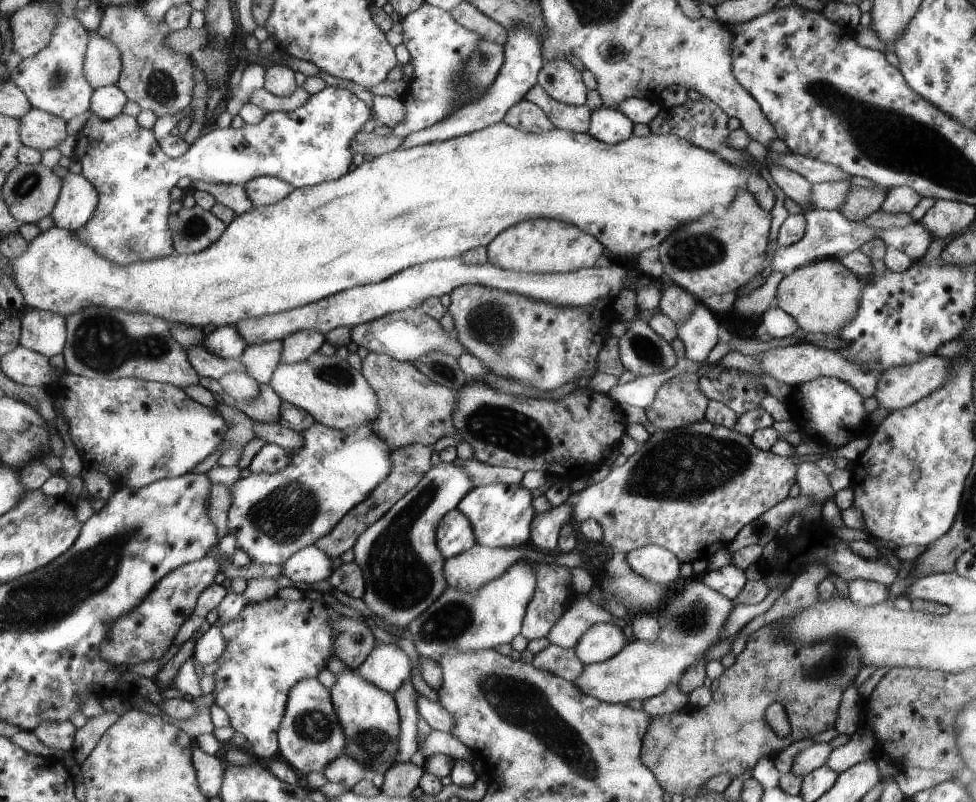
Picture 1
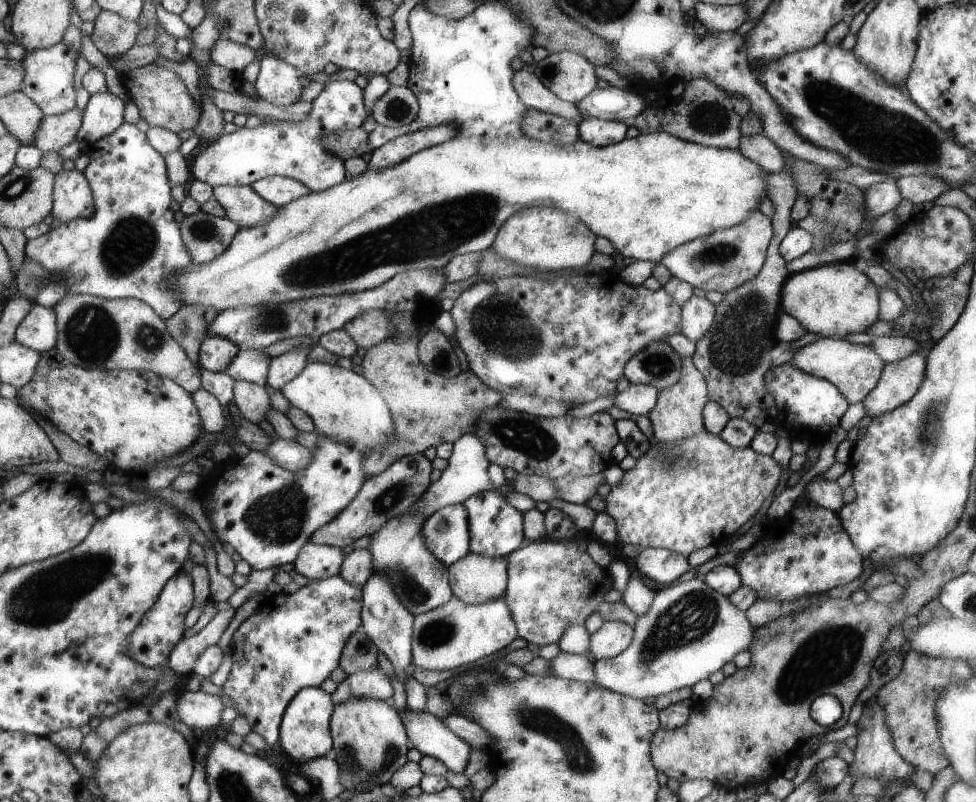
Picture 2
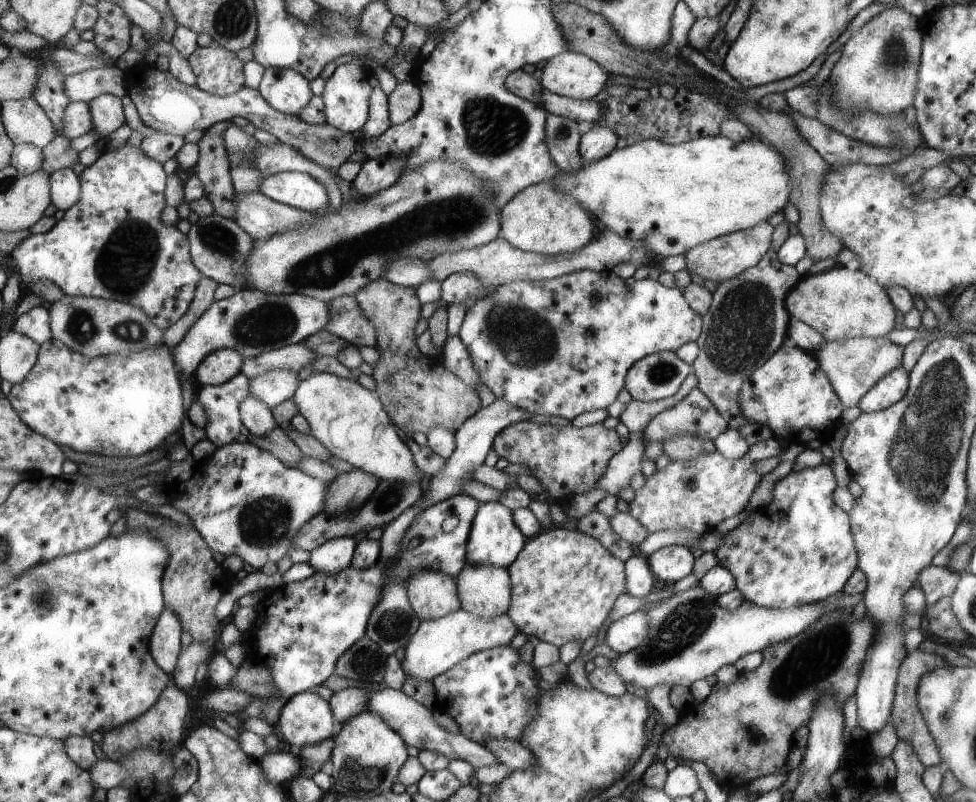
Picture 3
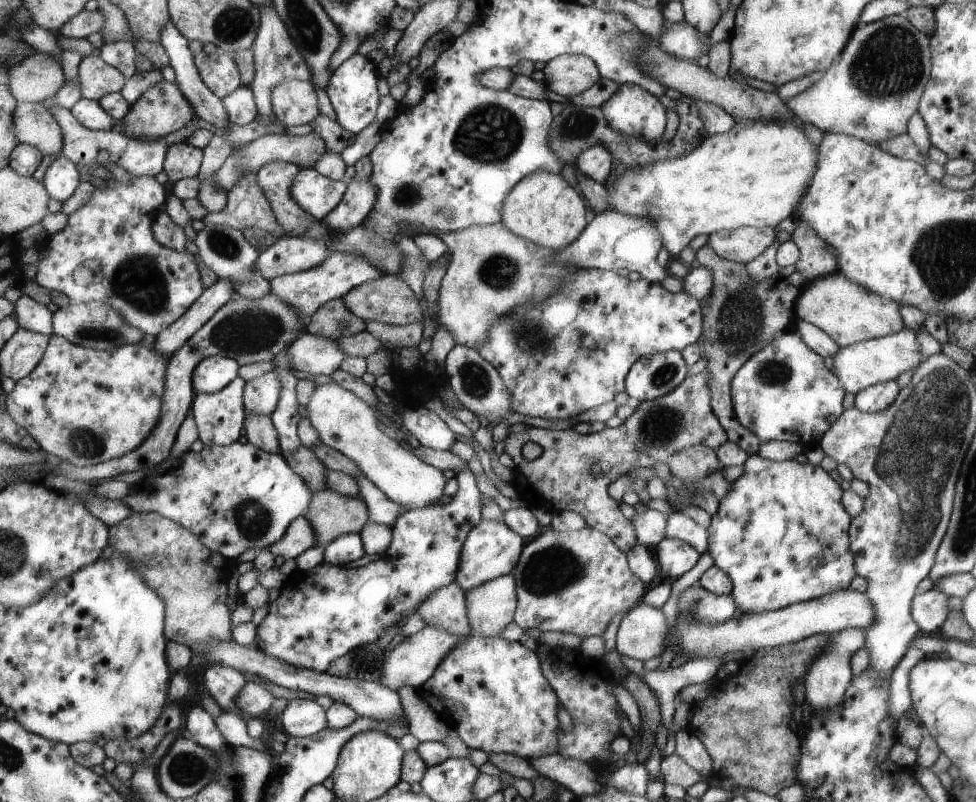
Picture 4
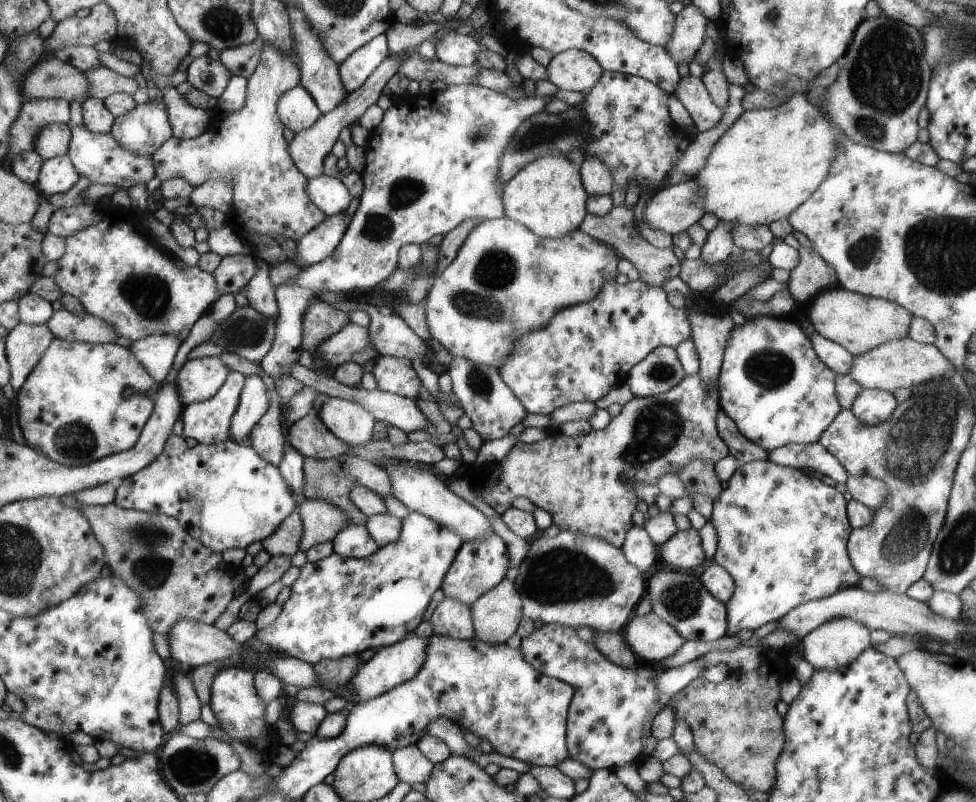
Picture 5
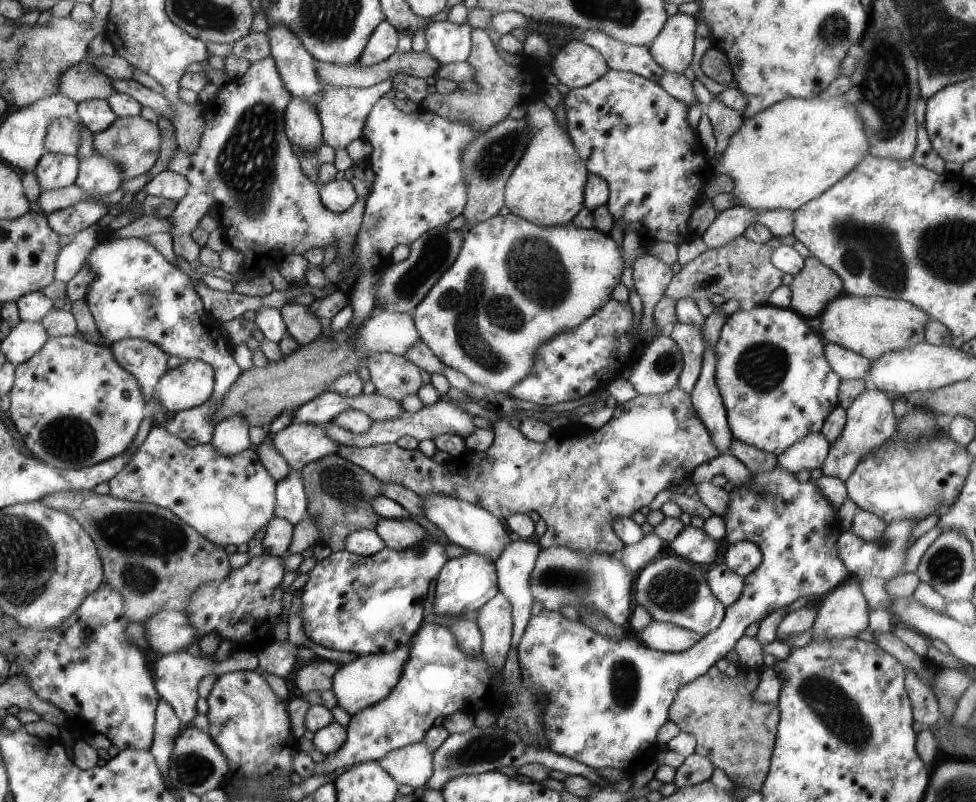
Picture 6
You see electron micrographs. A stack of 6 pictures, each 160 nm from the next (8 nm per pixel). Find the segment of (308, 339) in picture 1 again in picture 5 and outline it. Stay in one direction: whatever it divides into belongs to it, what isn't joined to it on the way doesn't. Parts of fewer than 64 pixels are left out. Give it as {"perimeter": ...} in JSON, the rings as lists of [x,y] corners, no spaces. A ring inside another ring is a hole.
{"perimeter":[[[249,375],[246,377],[244,392],[240,396],[240,405],[232,416],[231,441],[243,442],[253,432],[257,423],[265,416],[265,413],[269,410],[269,394],[267,394],[269,384],[271,385],[270,381],[261,375]]]}

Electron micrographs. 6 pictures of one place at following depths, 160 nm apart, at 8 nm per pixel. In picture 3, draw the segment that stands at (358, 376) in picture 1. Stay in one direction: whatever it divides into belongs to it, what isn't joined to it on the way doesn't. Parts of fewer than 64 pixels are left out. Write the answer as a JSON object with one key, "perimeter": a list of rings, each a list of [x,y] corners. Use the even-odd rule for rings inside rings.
{"perimeter":[[[315,373],[300,382],[292,400],[310,422],[312,434],[334,457],[376,476],[381,483],[413,483],[425,476],[417,466],[416,456],[399,438],[396,423],[375,391],[336,374]]]}

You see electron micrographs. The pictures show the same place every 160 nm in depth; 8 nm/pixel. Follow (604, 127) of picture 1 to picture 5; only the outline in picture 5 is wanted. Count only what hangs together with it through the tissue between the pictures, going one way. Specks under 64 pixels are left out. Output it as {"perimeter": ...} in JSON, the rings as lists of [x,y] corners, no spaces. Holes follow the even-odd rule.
{"perimeter":[[[585,157],[580,168],[581,182],[590,195],[609,195],[612,185],[611,168],[597,157]]]}

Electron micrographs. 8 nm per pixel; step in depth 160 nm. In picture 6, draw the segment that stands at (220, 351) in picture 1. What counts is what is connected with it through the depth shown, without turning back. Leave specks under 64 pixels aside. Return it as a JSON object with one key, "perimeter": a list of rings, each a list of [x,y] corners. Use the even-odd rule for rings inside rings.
{"perimeter":[[[191,359],[169,369],[157,383],[156,390],[163,411],[174,415],[204,405],[214,395],[215,386],[213,366]]]}

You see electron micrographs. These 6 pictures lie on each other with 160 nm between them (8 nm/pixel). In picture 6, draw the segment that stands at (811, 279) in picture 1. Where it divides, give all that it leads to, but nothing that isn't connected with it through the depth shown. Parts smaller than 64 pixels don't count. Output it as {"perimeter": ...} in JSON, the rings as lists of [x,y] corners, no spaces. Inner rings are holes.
{"perimeter":[[[840,294],[825,305],[821,313],[819,335],[825,343],[833,343],[873,362],[882,354],[900,351],[924,342],[924,328],[930,316],[912,303],[885,297],[858,297]]]}

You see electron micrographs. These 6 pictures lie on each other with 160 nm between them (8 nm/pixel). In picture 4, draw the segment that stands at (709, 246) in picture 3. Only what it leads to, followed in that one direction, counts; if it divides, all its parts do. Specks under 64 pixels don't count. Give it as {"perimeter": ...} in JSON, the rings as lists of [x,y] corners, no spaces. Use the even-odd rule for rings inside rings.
{"perimeter":[[[744,226],[711,233],[707,244],[722,259],[745,264],[761,254],[774,241],[775,234],[769,227]]]}

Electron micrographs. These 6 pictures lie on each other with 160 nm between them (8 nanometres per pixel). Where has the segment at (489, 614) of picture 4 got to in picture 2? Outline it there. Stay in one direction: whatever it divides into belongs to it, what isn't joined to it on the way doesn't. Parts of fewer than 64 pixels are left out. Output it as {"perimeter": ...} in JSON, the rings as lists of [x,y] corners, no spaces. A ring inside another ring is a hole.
{"perimeter":[[[468,552],[448,566],[448,582],[453,597],[469,605],[480,605],[499,598],[507,588],[508,563]]]}

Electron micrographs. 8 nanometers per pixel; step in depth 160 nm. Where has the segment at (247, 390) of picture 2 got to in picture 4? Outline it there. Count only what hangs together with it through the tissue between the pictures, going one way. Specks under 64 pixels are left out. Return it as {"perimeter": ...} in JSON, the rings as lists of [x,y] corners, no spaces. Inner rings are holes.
{"perimeter":[[[247,415],[244,422],[247,442],[268,453],[280,453],[279,431],[274,420],[267,415]]]}

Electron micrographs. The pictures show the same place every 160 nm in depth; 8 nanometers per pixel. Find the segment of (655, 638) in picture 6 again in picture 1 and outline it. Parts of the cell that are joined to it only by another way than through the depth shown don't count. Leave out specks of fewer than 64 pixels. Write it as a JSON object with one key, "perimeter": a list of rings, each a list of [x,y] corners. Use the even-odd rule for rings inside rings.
{"perimeter":[[[593,623],[574,644],[573,651],[584,664],[598,663],[619,653],[627,644],[621,628],[610,623]]]}

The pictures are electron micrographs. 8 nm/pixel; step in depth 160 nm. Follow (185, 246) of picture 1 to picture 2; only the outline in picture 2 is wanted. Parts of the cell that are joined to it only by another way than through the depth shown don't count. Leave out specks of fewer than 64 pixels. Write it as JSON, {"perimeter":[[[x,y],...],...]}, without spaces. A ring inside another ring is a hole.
{"perimeter":[[[203,210],[186,217],[180,227],[195,263],[208,263],[221,256],[240,229],[229,217],[216,217]]]}

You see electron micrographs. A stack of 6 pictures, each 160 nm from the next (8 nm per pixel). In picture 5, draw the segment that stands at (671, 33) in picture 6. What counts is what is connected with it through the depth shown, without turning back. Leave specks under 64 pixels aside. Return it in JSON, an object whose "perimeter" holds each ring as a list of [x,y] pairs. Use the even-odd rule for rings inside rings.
{"perimeter":[[[685,4],[675,15],[671,40],[663,48],[677,64],[686,64],[703,42],[703,31],[707,19],[693,4]]]}

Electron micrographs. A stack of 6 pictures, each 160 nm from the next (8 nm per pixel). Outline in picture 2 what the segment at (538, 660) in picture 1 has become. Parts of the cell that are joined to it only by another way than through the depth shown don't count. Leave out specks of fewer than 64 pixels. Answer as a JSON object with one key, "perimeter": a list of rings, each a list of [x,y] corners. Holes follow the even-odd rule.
{"perimeter":[[[560,651],[548,663],[550,666],[549,675],[553,677],[561,677],[582,683],[594,682],[593,662],[587,657]]]}

